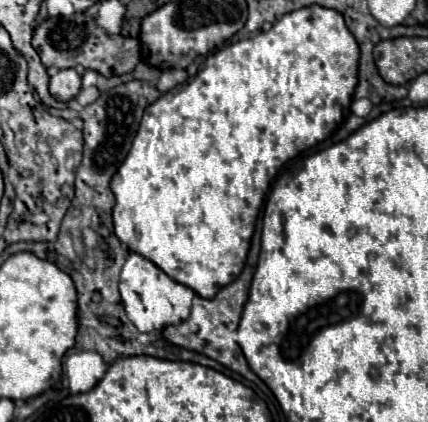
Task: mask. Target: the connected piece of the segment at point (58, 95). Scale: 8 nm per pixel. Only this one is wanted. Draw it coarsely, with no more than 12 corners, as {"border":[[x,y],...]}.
{"border":[[74,68],[50,78],[50,94],[68,102],[80,92]]}

